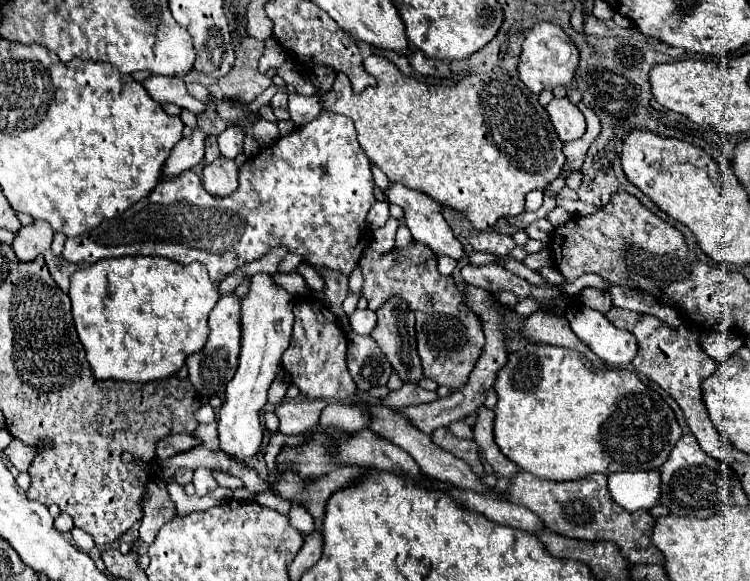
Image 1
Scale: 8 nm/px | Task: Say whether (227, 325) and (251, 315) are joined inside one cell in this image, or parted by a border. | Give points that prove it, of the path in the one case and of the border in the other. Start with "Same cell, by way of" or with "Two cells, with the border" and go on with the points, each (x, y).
Two cells, with the border (225, 400), (226, 385), (230, 382), (230, 379), (236, 374), (240, 354), (241, 333), (239, 328), (239, 322), (241, 317), (241, 300)

